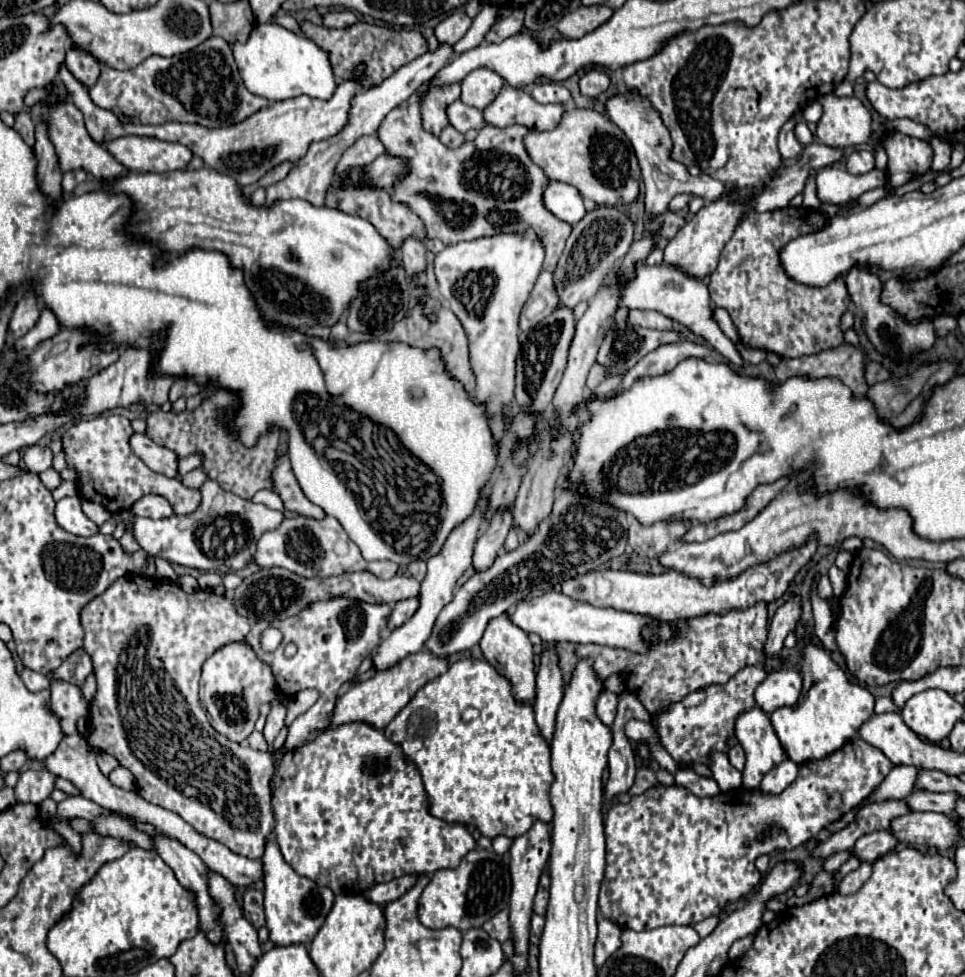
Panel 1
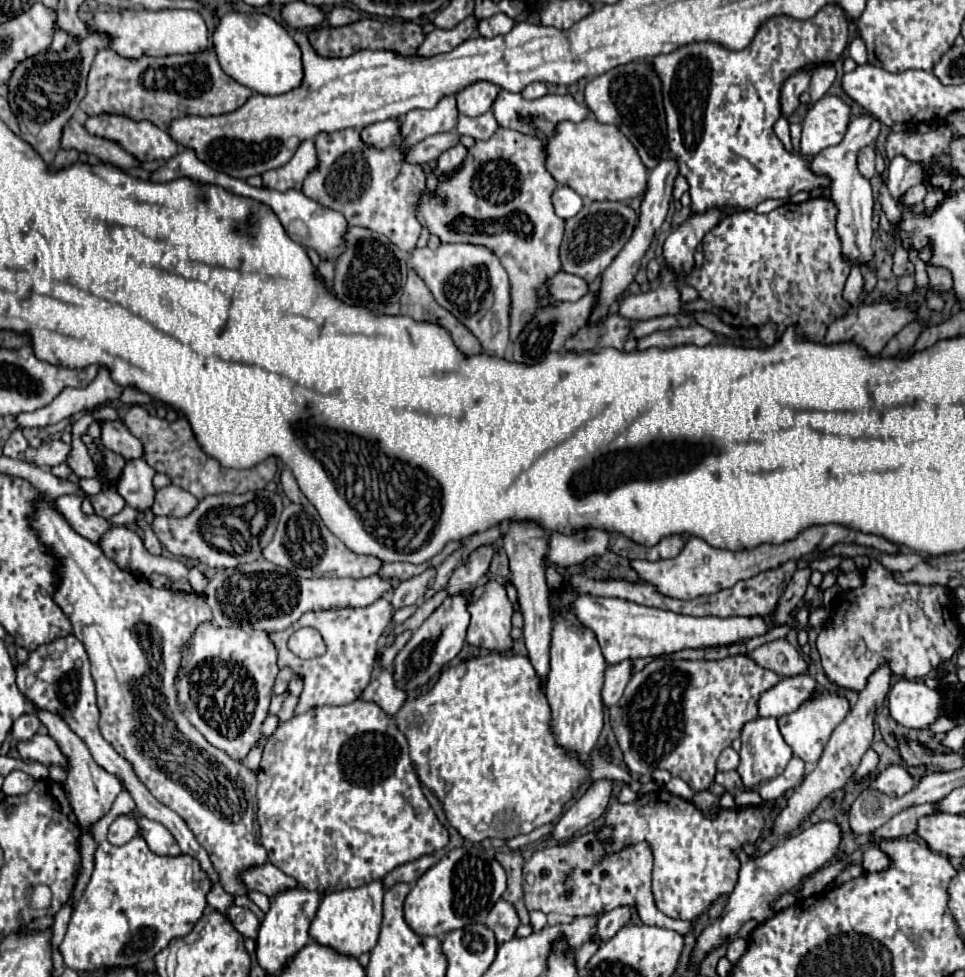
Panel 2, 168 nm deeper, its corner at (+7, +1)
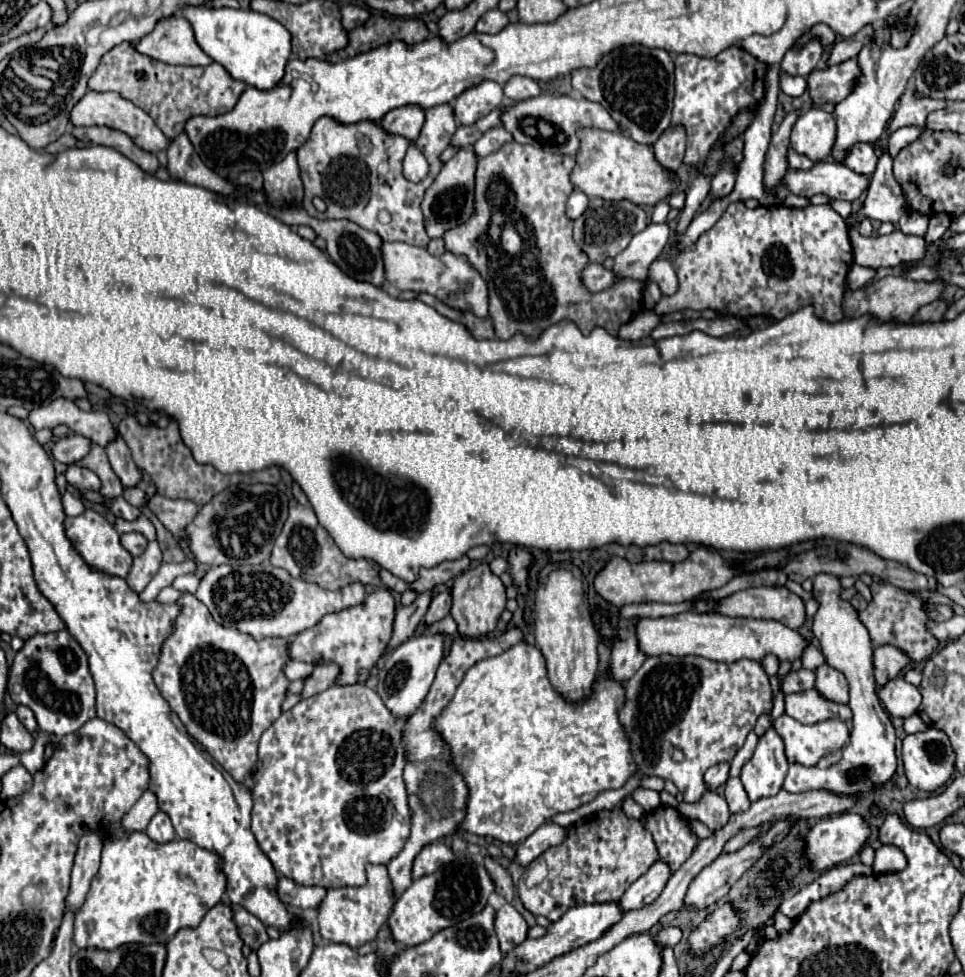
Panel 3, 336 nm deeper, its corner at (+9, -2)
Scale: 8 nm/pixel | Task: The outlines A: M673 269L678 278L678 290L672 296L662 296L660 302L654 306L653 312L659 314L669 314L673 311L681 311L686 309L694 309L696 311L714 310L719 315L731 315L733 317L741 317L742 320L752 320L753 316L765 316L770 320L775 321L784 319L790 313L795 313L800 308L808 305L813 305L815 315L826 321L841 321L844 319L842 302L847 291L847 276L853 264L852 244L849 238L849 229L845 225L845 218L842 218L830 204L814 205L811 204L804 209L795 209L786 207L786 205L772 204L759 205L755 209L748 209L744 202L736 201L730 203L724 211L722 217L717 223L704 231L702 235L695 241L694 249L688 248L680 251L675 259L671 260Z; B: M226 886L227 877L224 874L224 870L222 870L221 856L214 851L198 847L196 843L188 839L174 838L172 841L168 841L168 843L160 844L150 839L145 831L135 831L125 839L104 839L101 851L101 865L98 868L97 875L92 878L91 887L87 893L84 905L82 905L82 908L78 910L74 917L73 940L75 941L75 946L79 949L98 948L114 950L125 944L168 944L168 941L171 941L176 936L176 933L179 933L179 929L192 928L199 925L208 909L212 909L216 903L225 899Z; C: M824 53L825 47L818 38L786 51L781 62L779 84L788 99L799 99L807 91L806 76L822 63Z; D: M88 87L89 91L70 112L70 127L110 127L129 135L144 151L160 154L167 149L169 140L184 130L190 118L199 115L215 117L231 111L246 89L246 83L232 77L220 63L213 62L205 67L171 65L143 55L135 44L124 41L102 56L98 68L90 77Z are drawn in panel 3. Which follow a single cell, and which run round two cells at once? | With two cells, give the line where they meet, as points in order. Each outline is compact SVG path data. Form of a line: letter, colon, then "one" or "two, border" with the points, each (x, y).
A: one
B: one
C: two, border (781, 71), (784, 70), (805, 78)
D: two, border (89, 90), (118, 92), (139, 106), (169, 139)

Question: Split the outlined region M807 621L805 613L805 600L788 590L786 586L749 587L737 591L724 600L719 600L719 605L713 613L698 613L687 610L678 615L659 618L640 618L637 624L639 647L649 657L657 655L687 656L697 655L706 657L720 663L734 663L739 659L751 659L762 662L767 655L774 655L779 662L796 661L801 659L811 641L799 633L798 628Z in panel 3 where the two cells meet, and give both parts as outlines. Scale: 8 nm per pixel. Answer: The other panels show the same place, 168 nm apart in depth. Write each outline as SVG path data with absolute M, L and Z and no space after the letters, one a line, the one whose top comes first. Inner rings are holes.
M786 586L749 587L719 600L716 613L728 617L780 621L798 630L807 621L805 600Z
M693 610L666 617L640 618L637 624L637 636L641 651L645 655L649 655L649 657L664 654L674 656L697 655L712 661L719 661L720 663L734 663L734 661L739 661L739 659L751 659L762 662L762 659L767 657L767 655L774 655L778 658L779 662L793 662L796 659L801 659L806 647L808 647L808 644L811 644L811 641L804 635L801 635L799 631L784 625L784 623L780 623L780 621L734 618L716 612L698 613Z

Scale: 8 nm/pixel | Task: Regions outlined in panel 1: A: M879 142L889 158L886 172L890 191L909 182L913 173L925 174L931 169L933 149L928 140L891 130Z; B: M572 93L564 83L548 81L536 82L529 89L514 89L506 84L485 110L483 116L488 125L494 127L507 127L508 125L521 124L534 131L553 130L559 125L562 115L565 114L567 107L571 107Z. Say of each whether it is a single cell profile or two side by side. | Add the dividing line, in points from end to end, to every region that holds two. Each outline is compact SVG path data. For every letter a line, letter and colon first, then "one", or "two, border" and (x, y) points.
A: one
B: two, border (529, 89), (529, 93), (538, 102), (558, 102), (566, 107)

